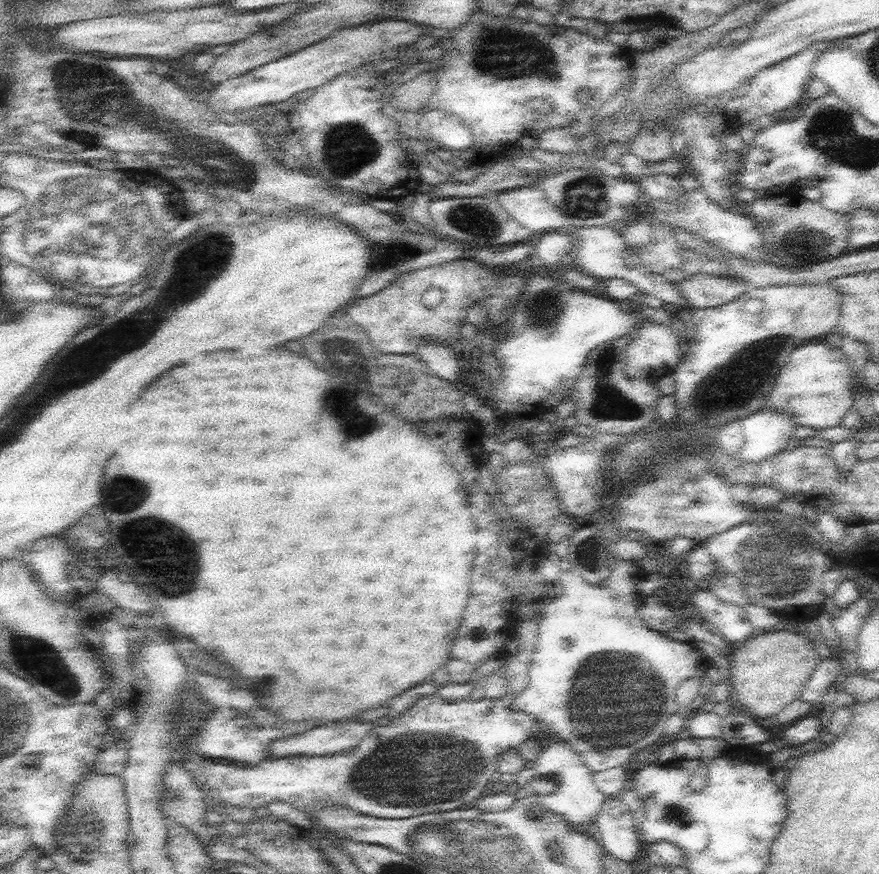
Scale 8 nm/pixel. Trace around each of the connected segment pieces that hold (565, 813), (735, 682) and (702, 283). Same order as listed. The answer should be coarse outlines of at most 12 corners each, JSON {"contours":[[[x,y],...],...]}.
{"contours":[[[550,737],[531,766],[554,792],[542,808],[574,828],[595,823],[608,796],[570,743]],[[780,627],[737,645],[731,686],[749,715],[776,717],[821,661]],[[692,274],[678,286],[691,308],[716,308],[747,291],[744,279]]]}

